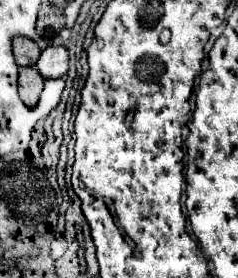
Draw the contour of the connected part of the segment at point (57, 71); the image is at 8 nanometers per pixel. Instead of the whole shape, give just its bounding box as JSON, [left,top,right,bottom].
[37,45,69,79]

